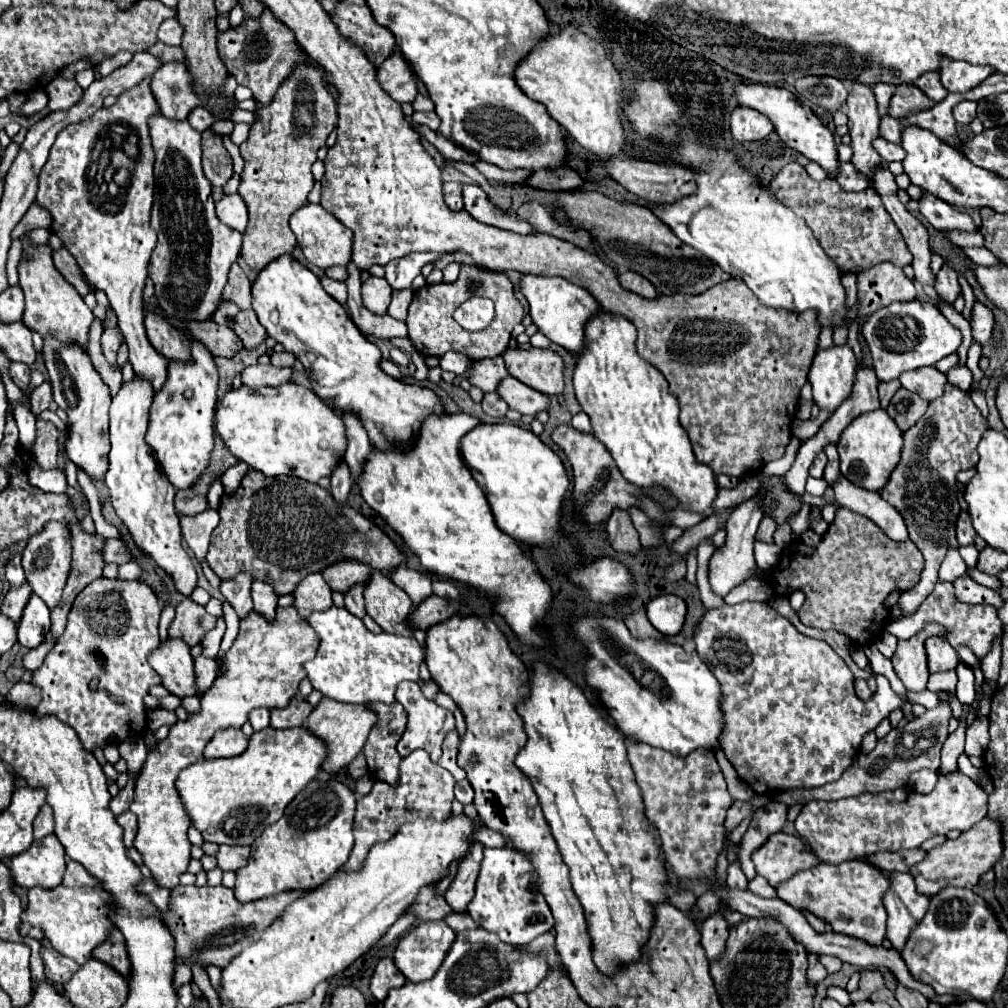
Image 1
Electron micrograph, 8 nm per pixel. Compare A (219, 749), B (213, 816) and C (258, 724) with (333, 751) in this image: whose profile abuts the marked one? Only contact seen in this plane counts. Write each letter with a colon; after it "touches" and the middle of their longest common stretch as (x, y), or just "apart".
A: apart
B: touches (323, 744)
C: apart

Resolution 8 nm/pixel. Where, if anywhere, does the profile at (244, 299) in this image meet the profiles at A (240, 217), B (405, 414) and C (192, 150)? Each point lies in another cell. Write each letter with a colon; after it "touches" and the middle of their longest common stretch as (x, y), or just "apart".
A: apart
B: touches (251, 295)
C: touches (227, 278)

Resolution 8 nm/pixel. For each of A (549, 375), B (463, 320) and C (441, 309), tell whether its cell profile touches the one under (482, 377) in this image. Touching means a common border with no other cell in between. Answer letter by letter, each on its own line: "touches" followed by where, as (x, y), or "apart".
A: touches (504, 365)
B: apart
C: touches (486, 357)

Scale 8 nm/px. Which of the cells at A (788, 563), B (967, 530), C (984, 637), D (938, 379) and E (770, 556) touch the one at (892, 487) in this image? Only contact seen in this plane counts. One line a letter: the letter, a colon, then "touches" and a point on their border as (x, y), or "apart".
A: touches (923, 567)
B: touches (954, 529)
C: touches (922, 602)
D: touches (941, 395)
E: apart

